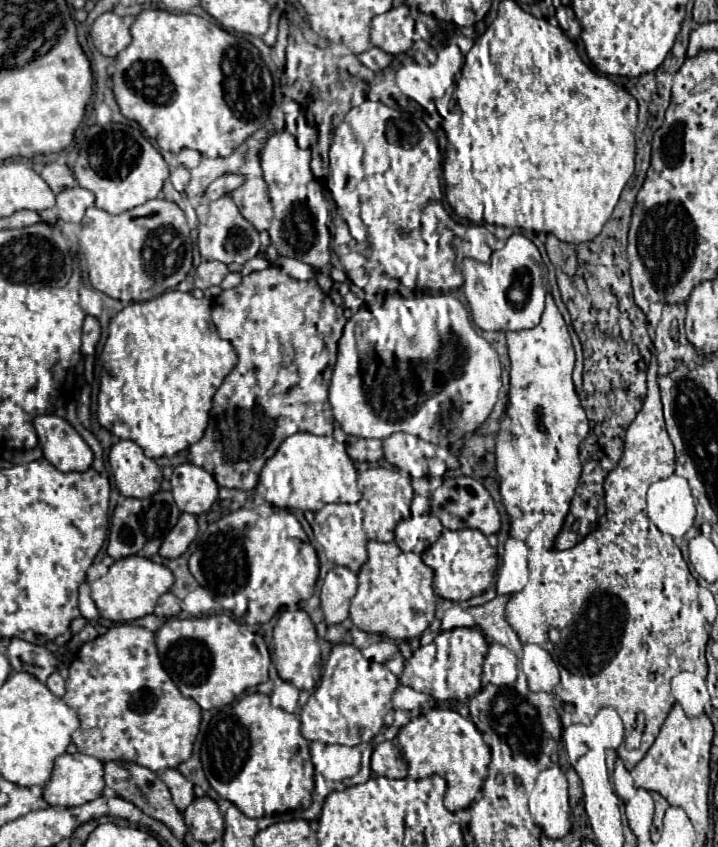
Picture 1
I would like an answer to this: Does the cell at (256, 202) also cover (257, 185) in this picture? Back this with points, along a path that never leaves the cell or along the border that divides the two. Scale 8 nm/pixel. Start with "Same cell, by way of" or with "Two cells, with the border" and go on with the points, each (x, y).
Same cell, by way of (258, 194)

